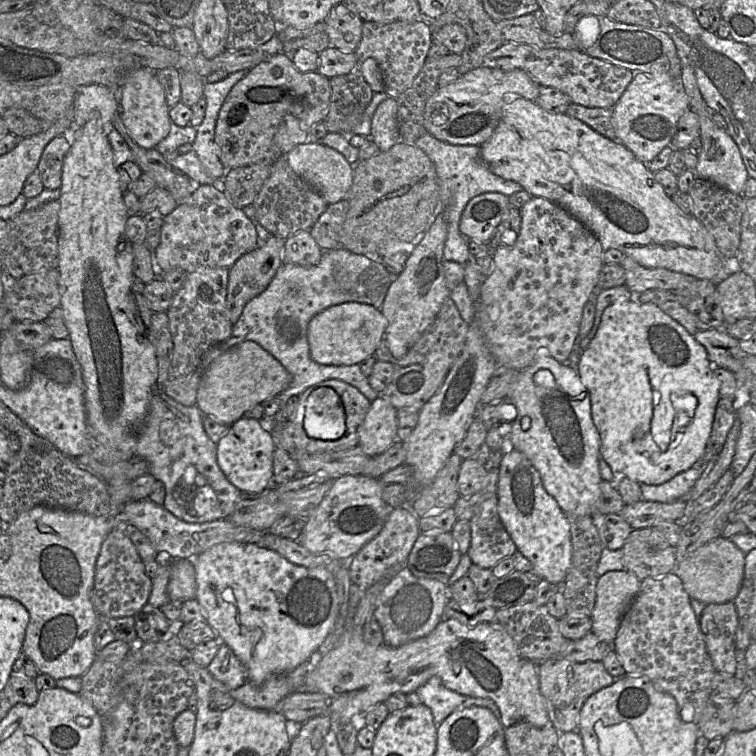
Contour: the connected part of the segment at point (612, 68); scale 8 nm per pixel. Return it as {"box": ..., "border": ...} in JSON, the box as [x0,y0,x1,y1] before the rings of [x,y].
{"box":[482,42,634,108],"border":[[[504,42],[497,49],[487,54],[482,67],[498,68],[504,71],[522,70],[526,72],[540,86],[556,88],[568,95],[574,104],[591,108],[613,108],[623,92],[633,79],[634,73],[624,67],[620,67],[605,60],[594,58],[581,49],[540,49],[525,43]]]}

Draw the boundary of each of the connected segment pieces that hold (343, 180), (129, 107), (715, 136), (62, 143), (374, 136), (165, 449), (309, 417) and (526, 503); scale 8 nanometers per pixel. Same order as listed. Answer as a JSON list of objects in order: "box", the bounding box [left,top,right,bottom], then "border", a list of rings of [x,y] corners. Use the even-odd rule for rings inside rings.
[{"box":[282,142,353,205],"border":[[[306,142],[282,155],[286,155],[293,171],[315,189],[329,205],[347,199],[353,183],[353,166],[341,153],[323,144]]]},{"box":[121,67,170,149],"border":[[[139,67],[121,87],[121,119],[133,141],[144,149],[155,148],[170,130],[169,107],[157,71]]]},{"box":[680,65,749,194],"border":[[[685,65],[681,69],[680,81],[689,97],[689,108],[698,116],[700,124],[700,139],[702,149],[698,155],[696,166],[696,178],[700,177],[726,188],[727,190],[742,194],[745,183],[749,175],[745,168],[740,150],[726,130],[720,129],[712,120],[712,110],[705,102],[695,76],[695,71],[691,65]]]},{"box":[37,133,71,190],"border":[[[71,133],[54,137],[44,148],[37,171],[45,189],[55,190],[61,187],[63,160],[71,145]]]},{"box":[370,97,400,152],"border":[[[393,97],[382,101],[375,110],[370,139],[377,145],[379,152],[386,152],[400,142],[397,113],[397,100]]]},{"box":[135,391,241,523],"border":[[[156,391],[151,399],[148,414],[137,430],[135,455],[143,457],[149,465],[149,473],[164,484],[165,509],[188,523],[206,523],[227,519],[234,511],[241,492],[225,477],[217,464],[216,444],[210,440],[203,427],[203,414],[197,405],[184,406],[165,394]]]},{"box":[303,387,345,440],"border":[[[320,387],[308,395],[303,427],[308,437],[318,440],[337,440],[345,434],[345,409],[333,389]]]},{"box":[497,449,572,585],"border":[[[513,449],[503,454],[499,466],[497,485],[498,515],[516,548],[532,564],[532,571],[541,579],[555,585],[562,585],[571,565],[572,543],[570,523],[557,501],[545,490],[539,472],[522,452]]]}]

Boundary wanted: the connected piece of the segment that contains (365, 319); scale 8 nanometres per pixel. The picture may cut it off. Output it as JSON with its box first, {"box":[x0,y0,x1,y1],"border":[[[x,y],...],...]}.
{"box":[307,302,388,366],"border":[[[347,302],[331,306],[315,315],[307,327],[311,358],[322,365],[349,366],[374,356],[384,339],[388,321],[380,309],[372,305]]]}

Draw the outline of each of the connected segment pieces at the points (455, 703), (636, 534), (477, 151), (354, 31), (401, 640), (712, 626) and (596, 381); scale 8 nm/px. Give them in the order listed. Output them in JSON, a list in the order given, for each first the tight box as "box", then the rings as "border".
[{"box":[415,676,501,725],"border":[[[432,676],[415,692],[430,708],[436,725],[441,724],[454,710],[473,706],[489,709],[501,723],[501,712],[493,700],[465,696],[450,690],[438,676]]]},{"box":[622,528,676,581],"border":[[[654,528],[633,529],[622,548],[626,571],[642,581],[659,578],[674,571],[676,549]]]},{"box":[414,134,524,265],"border":[[[425,134],[414,142],[414,146],[420,148],[434,163],[439,184],[438,202],[433,212],[433,220],[446,211],[447,238],[444,247],[444,260],[454,261],[466,265],[474,260],[469,250],[469,240],[460,232],[459,223],[461,215],[467,203],[474,197],[486,192],[498,192],[511,196],[524,190],[514,181],[506,180],[496,175],[482,160],[481,146],[477,145],[453,145],[440,141],[430,134]]]},{"box":[324,3,364,52],"border":[[[347,3],[336,4],[324,20],[330,46],[343,52],[354,52],[362,38],[364,21]]]},{"box":[373,553,472,647],"border":[[[465,553],[461,556],[455,572],[447,584],[436,579],[418,578],[408,567],[398,570],[380,593],[373,619],[377,620],[383,632],[384,645],[399,647],[410,641],[427,636],[443,619],[444,608],[450,598],[450,586],[468,575],[472,561]]]},{"box":[699,602,738,675],"border":[[[734,602],[706,605],[699,626],[715,670],[735,675],[738,615]]]},{"box":[575,296,721,485],"border":[[[633,296],[631,299],[616,301],[606,307],[595,336],[585,350],[581,352],[575,368],[591,398],[592,419],[601,438],[600,456],[617,476],[629,478],[639,484],[660,485],[700,463],[711,434],[715,411],[721,398],[720,383],[714,374],[714,366],[708,358],[705,347],[657,305],[641,303]]]}]

